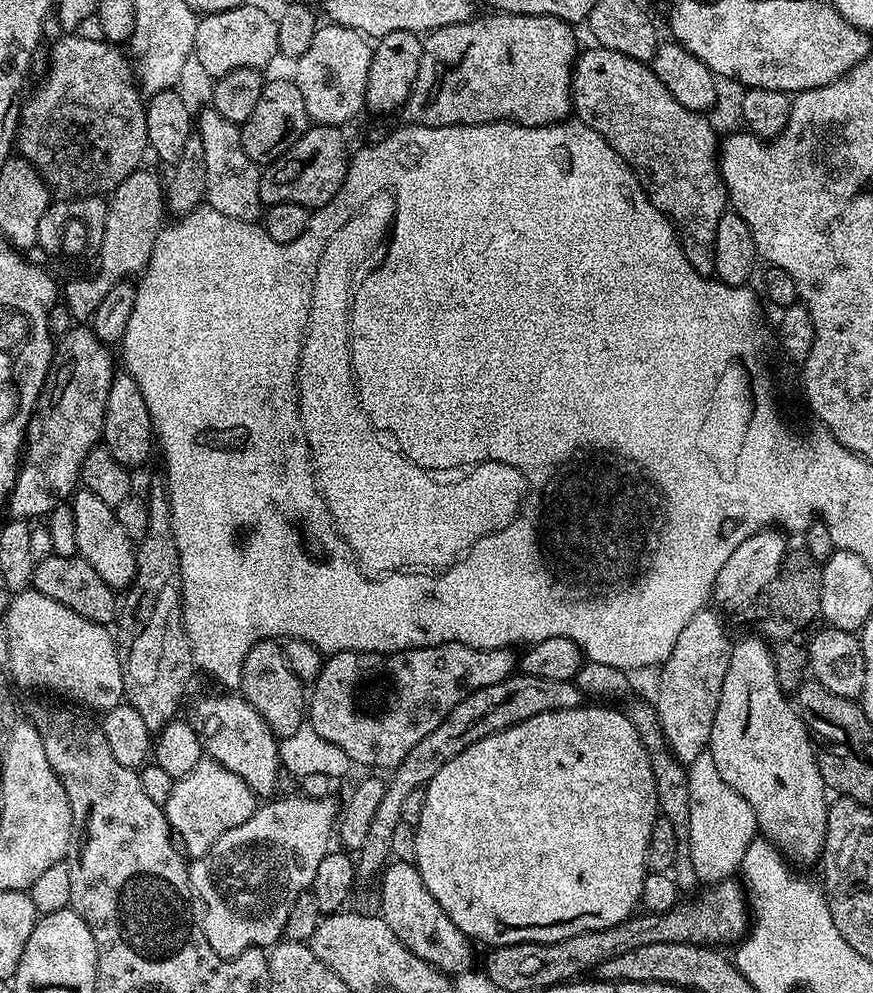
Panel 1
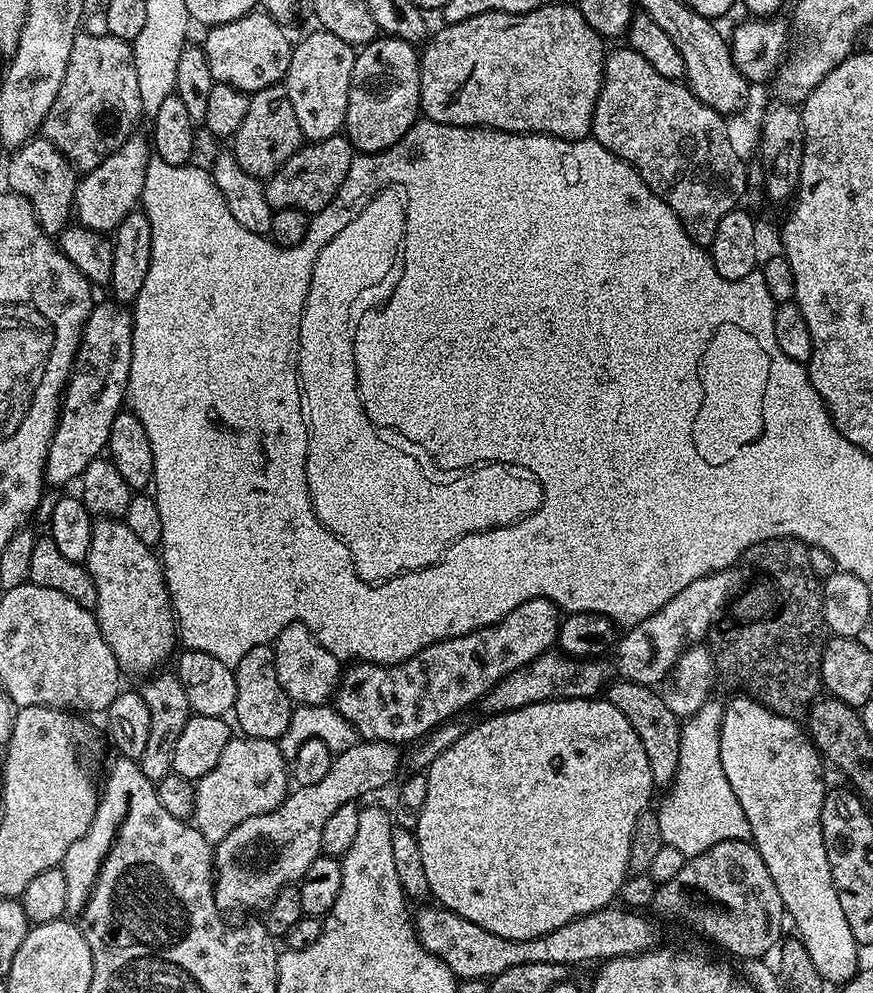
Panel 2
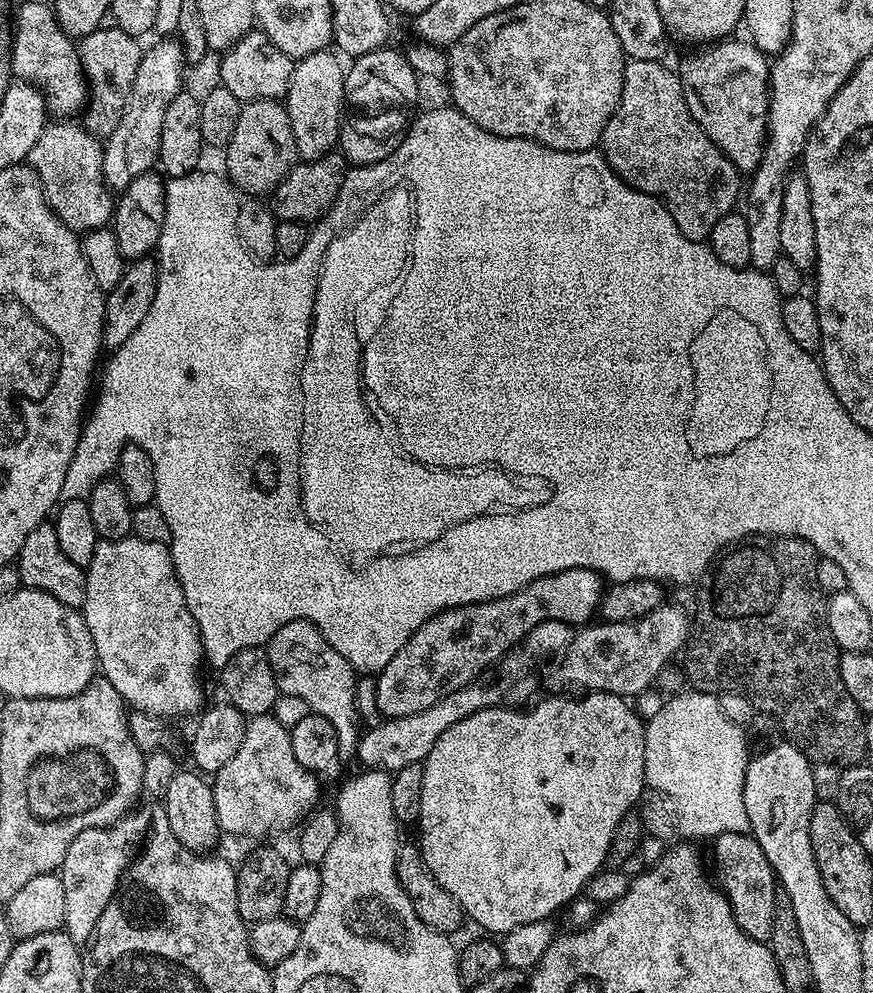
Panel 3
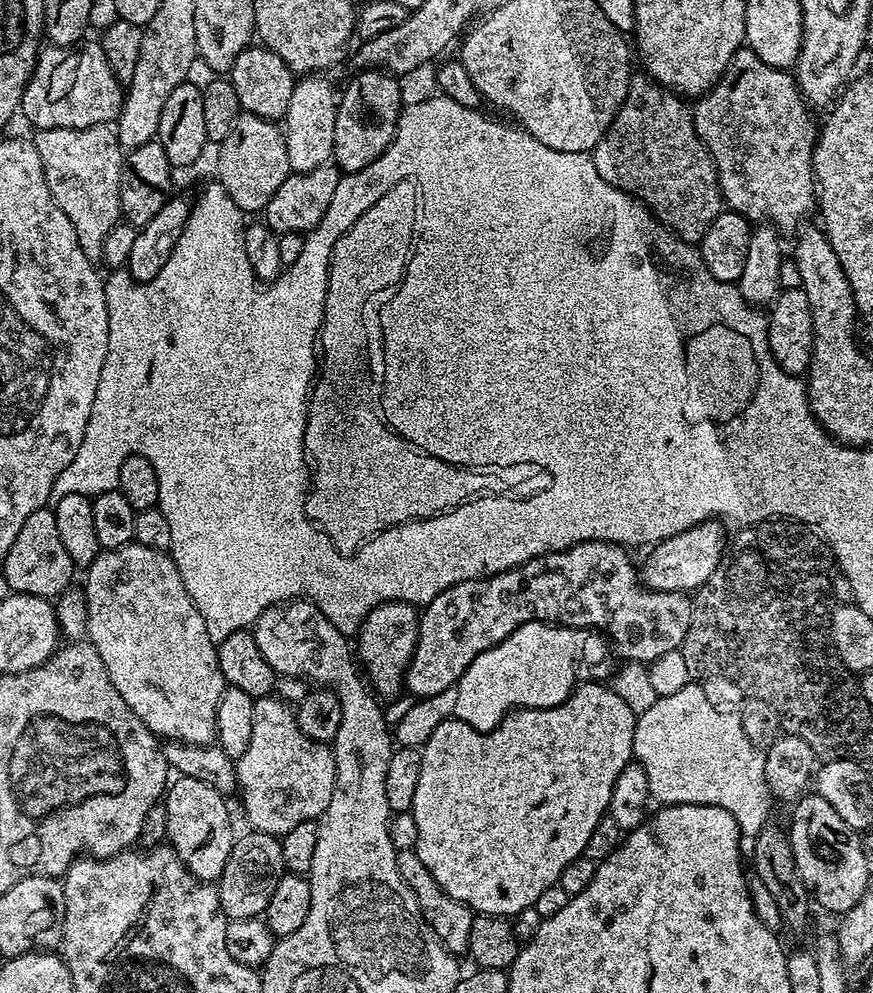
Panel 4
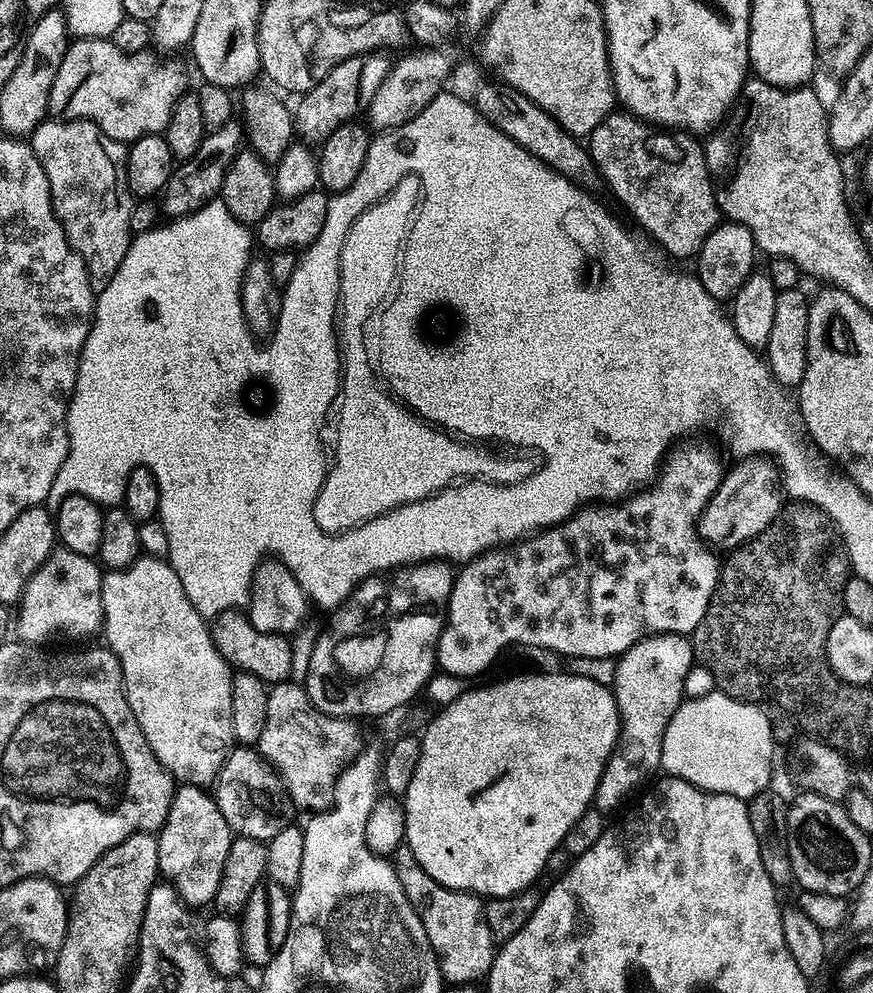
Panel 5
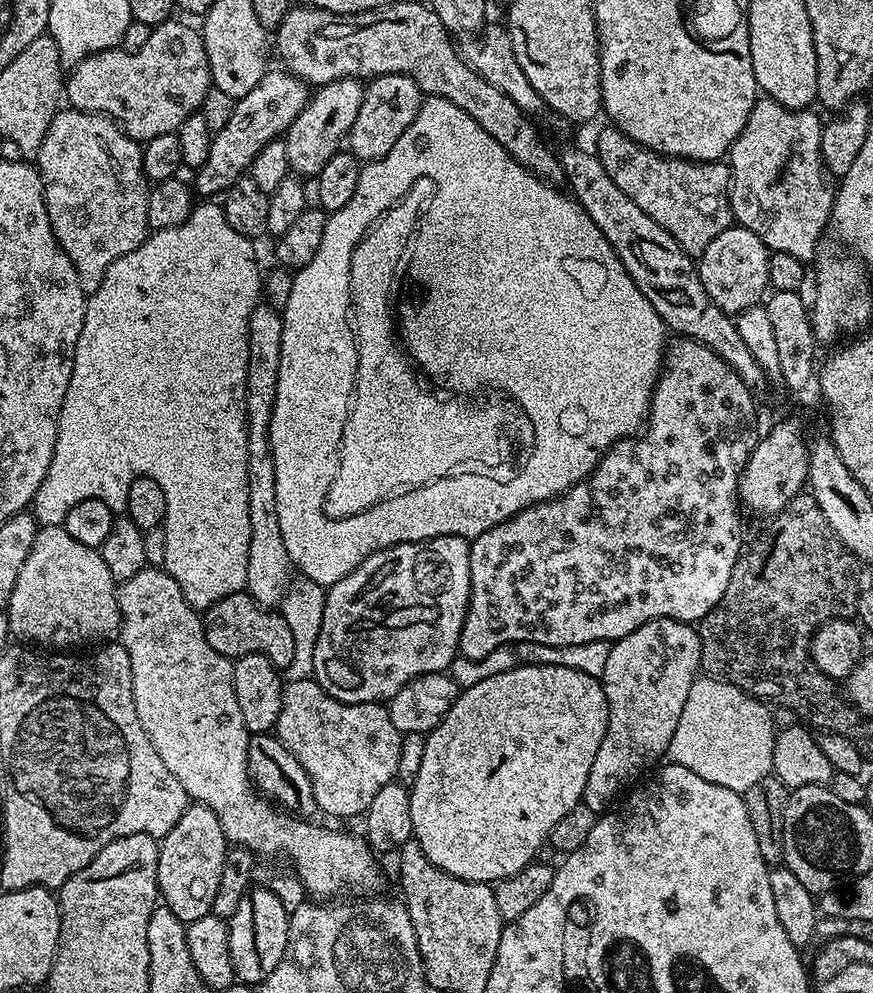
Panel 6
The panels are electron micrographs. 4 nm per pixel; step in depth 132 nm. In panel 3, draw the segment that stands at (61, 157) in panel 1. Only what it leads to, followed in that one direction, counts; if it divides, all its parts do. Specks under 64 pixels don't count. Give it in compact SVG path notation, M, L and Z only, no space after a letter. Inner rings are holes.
M101 26L79 37L80 61L89 95L82 109L82 126L97 138L107 138L114 133L114 126L118 126L118 118L122 118L122 110L128 105L134 74L138 74L142 55L142 44L136 40L139 39L133 33L115 26Z

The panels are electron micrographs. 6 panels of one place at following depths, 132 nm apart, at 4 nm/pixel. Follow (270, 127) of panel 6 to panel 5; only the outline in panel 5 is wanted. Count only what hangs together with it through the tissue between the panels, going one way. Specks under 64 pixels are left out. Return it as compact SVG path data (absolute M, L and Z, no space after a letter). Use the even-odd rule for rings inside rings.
M233 122L222 126L222 130L214 130L205 135L202 146L191 158L177 163L172 170L172 177L168 179L168 185L164 187L158 200L158 208L168 218L189 216L206 206L211 200L217 199L220 187L226 178L226 170L234 162L236 153L242 148L242 128L239 123Z

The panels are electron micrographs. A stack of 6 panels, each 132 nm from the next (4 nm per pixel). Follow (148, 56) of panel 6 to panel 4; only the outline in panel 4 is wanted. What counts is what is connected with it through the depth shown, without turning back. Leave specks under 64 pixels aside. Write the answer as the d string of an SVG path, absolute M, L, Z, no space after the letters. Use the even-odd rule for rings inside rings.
M84 42L79 45L75 50L69 51L67 53L68 56L64 61L60 64L60 56L62 56L61 49L55 46L48 46L43 49L37 55L36 58L36 69L32 71L32 76L28 79L28 84L24 88L24 93L22 94L22 98L20 99L20 110L19 115L21 117L25 116L26 119L29 120L30 123L33 124L33 129L39 130L42 128L93 128L94 126L98 126L99 124L103 124L105 126L111 125L113 121L119 117L120 108L124 105L124 93L125 89L122 87L119 80L116 79L116 75L112 73L112 68L106 62L106 54L102 50L102 46L98 42L92 42L92 44L88 44L89 42Z

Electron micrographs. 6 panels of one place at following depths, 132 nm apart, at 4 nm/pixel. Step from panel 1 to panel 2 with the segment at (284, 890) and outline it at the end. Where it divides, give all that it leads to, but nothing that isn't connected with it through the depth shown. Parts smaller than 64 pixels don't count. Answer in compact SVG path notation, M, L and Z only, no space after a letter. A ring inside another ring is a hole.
M366 740L352 746L345 752L335 753L326 778L314 782L314 786L296 786L279 806L266 814L246 818L222 842L214 848L214 883L216 886L216 905L225 913L244 912L247 908L263 909L282 889L295 885L310 870L310 862L322 855L322 826L338 810L338 806L356 804L363 796L384 788L396 776L400 768L401 749L394 744Z

